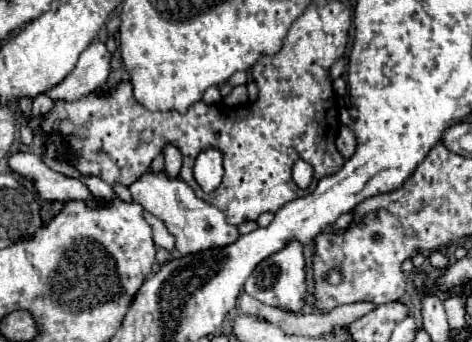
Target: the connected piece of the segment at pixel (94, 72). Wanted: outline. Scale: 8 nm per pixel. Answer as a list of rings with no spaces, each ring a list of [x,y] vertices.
[[[92,42],[82,54],[76,68],[54,88],[46,92],[54,102],[78,100],[104,86],[110,74],[110,54],[102,42]]]

